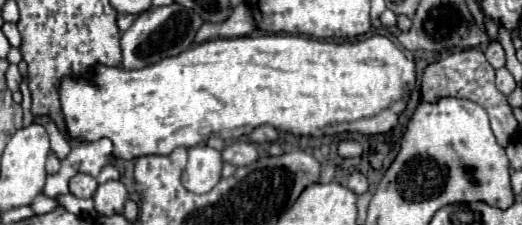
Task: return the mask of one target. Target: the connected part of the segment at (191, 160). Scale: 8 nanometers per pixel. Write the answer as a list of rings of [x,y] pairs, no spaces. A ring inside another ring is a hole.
[[[194,146],[188,150],[188,164],[182,172],[182,184],[194,194],[210,192],[222,172],[222,154],[210,146]]]

